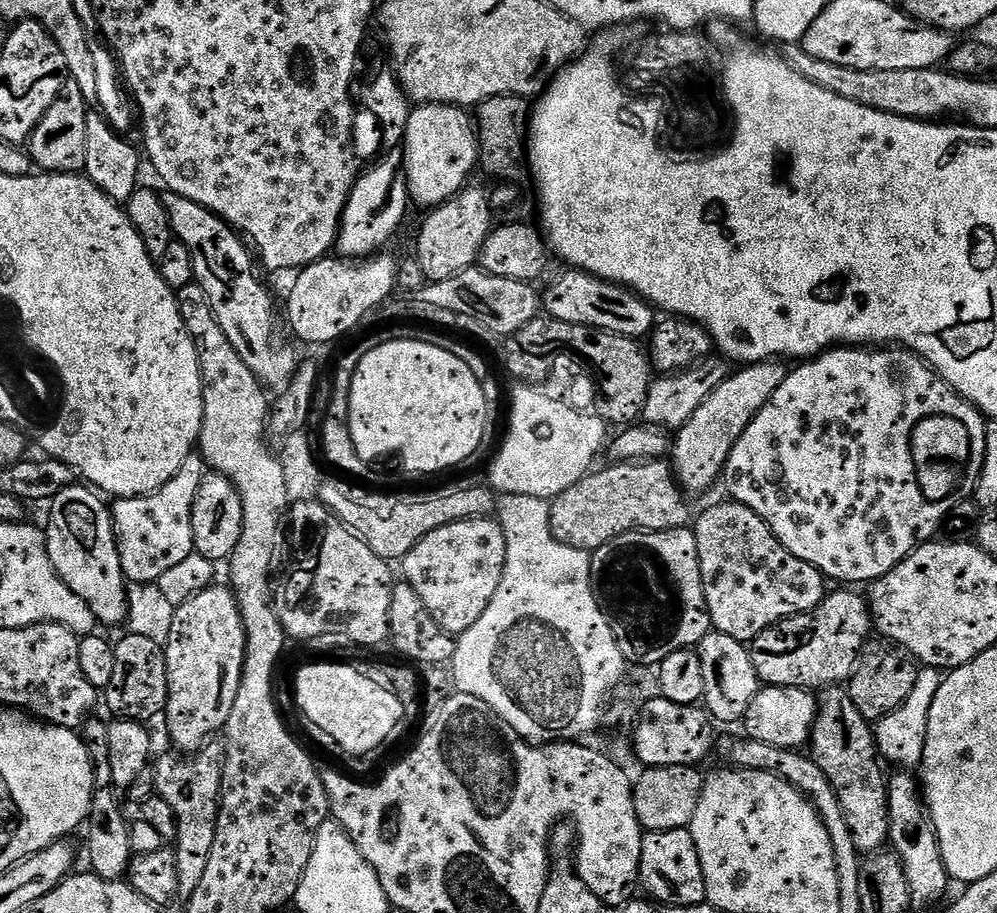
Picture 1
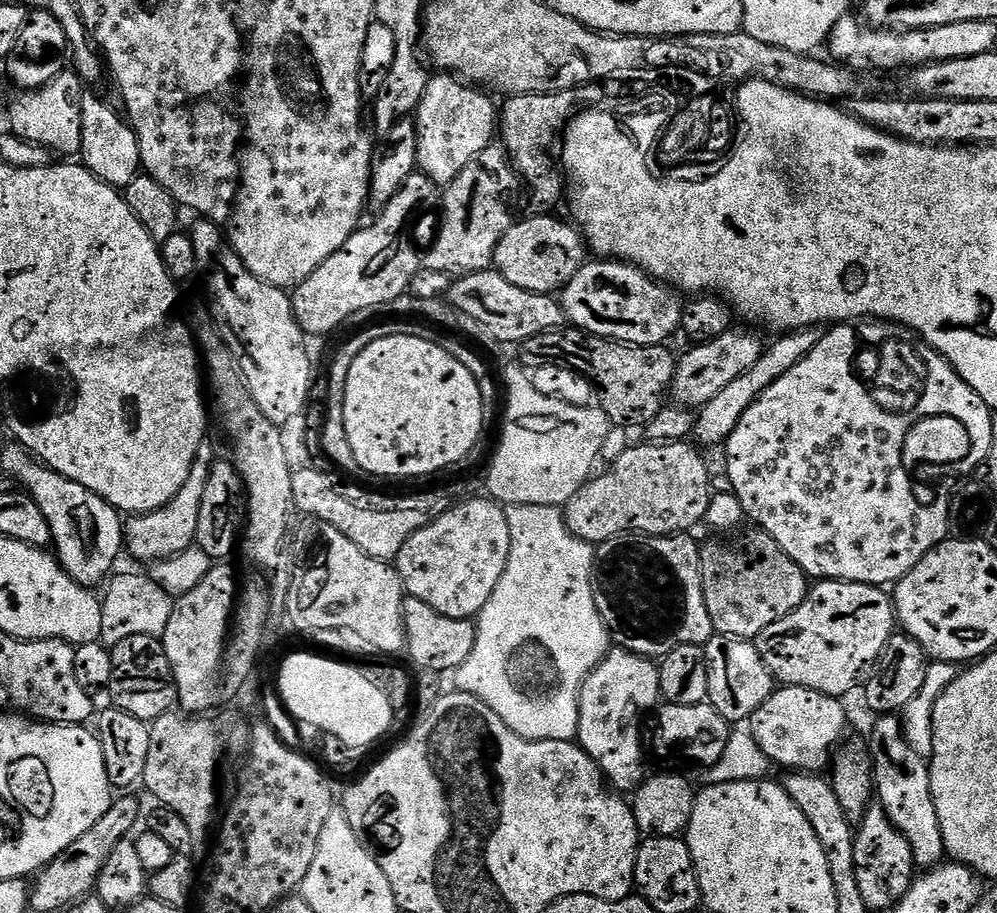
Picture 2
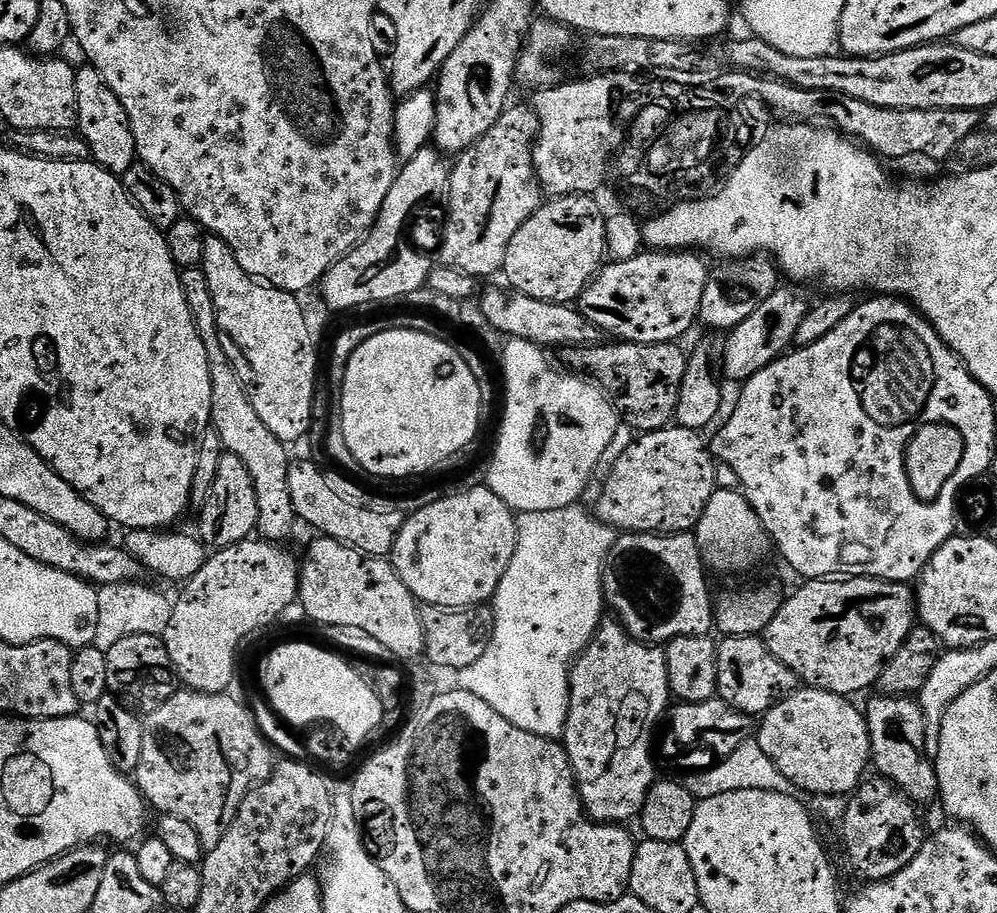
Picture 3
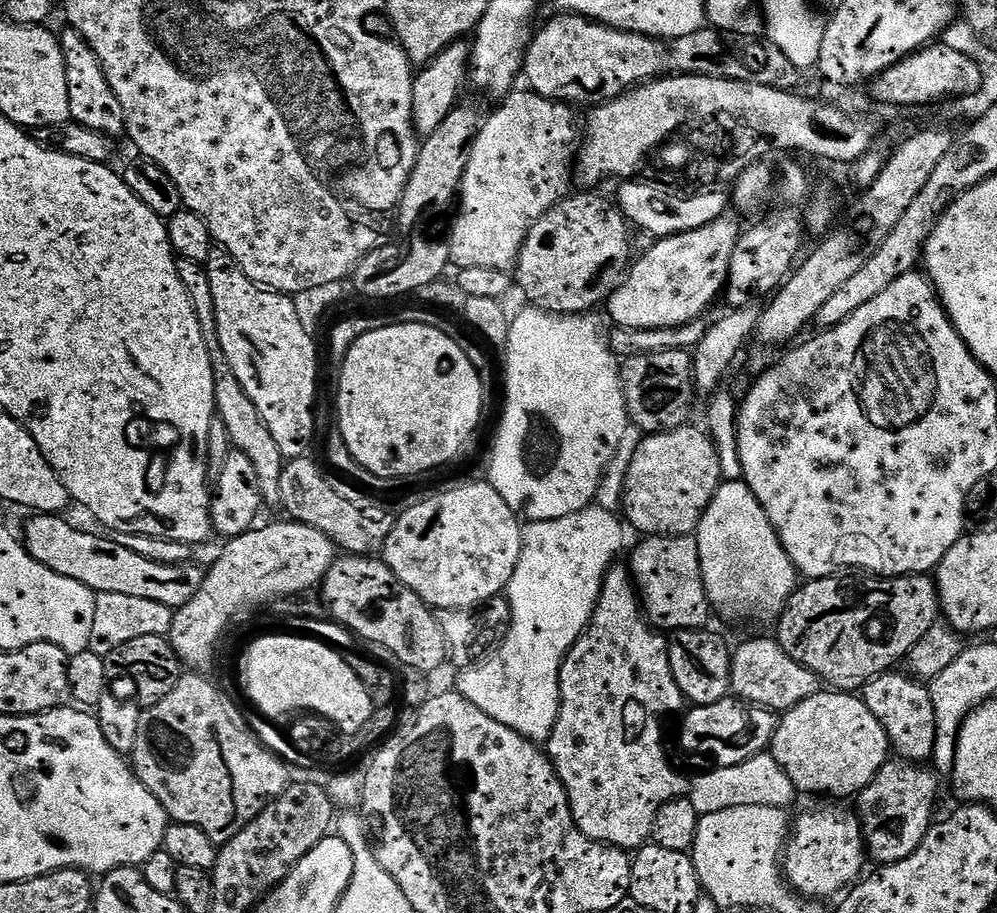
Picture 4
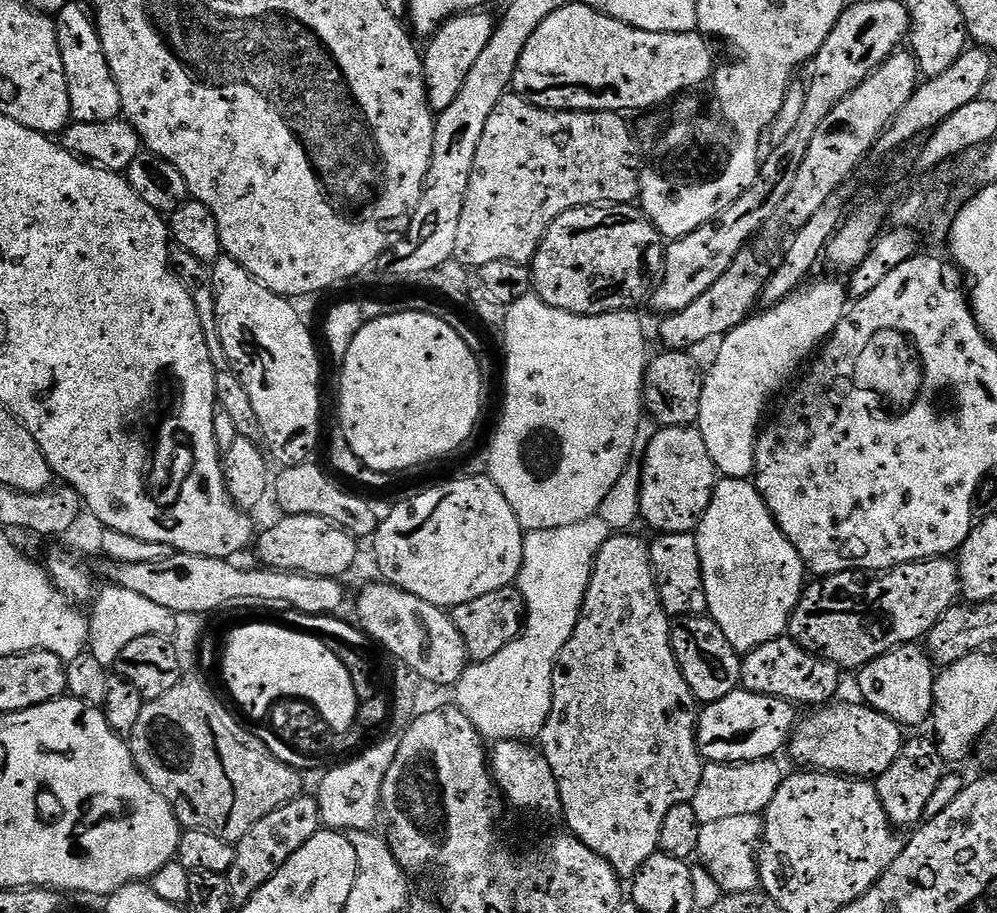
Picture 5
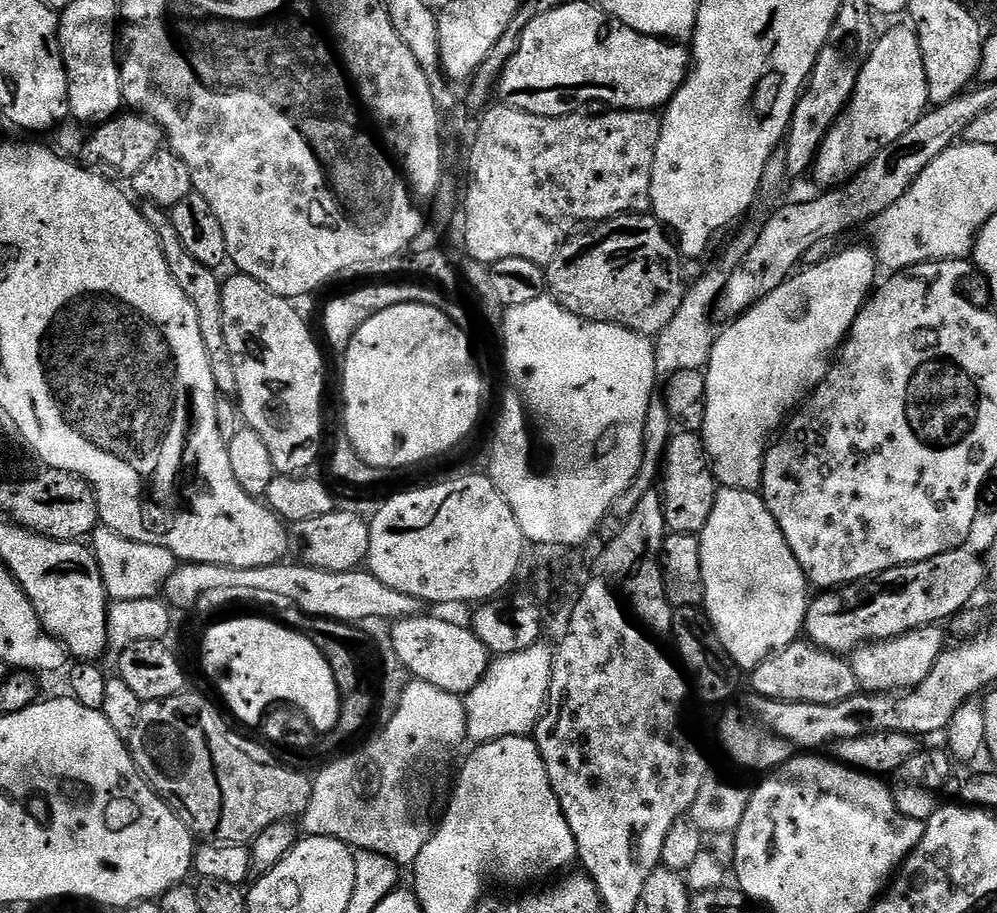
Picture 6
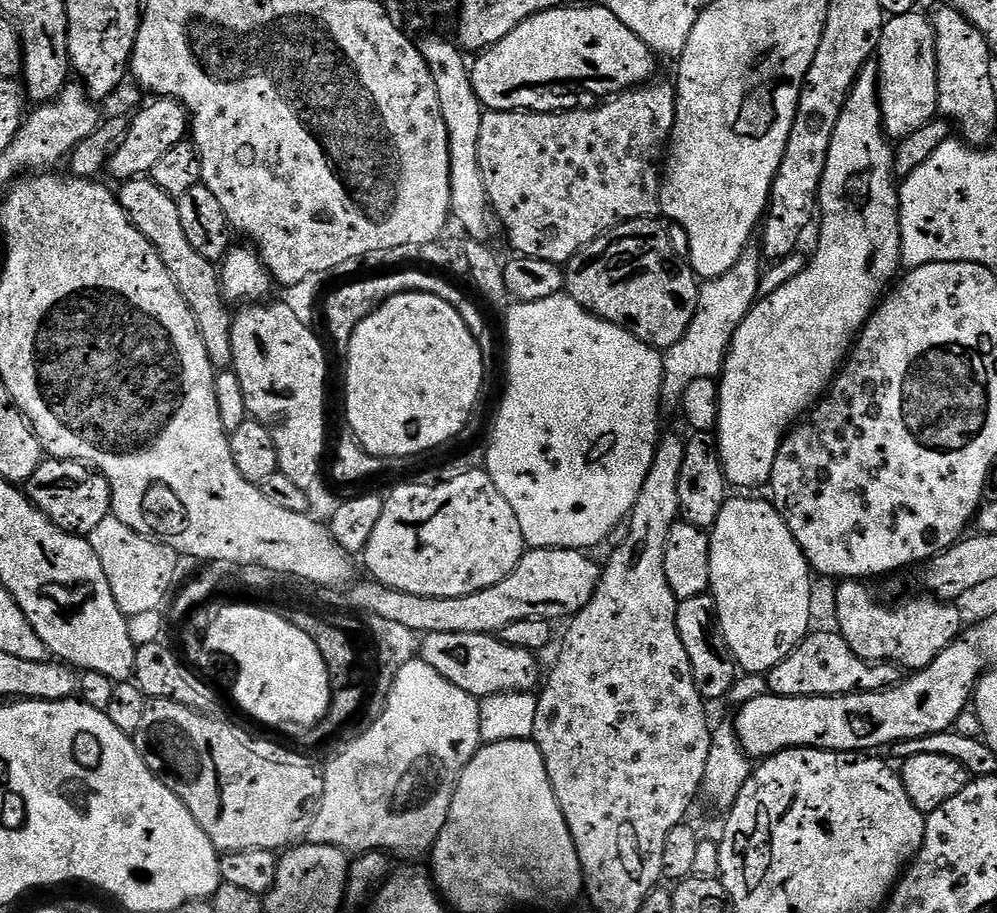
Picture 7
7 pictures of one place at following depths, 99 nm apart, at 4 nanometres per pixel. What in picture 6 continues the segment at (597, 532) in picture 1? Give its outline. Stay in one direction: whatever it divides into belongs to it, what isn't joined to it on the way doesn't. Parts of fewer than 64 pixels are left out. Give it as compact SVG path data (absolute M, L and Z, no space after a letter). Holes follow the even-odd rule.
M680 430L671 437L662 459L664 466L664 513L672 532L690 532L699 534L714 510L718 491L717 473L710 463L708 450L703 439L695 431Z

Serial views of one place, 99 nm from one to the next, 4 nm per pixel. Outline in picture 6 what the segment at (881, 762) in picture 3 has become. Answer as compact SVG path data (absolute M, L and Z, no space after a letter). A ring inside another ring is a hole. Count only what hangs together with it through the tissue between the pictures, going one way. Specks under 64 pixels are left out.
M926 624L914 628L901 636L883 640L873 640L857 647L851 659L852 669L855 670L857 685L865 693L894 692L916 688L934 670L934 662L938 662L940 653L946 647L944 632L941 625Z

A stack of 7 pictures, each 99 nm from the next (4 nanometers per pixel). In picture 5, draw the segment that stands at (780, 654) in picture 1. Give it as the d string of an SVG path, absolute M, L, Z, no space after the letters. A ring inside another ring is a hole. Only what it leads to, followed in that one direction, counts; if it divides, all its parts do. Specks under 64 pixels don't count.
M937 558L934 560L917 560L914 564L898 564L895 568L889 568L883 574L865 574L863 572L839 572L836 576L825 576L815 581L817 584L809 583L804 591L800 593L800 601L796 603L796 609L792 611L792 617L788 619L787 635L792 637L792 641L798 646L802 646L807 652L813 652L815 656L820 656L824 660L829 660L841 670L853 668L859 670L864 668L874 658L882 658L882 654L892 652L899 648L901 644L916 644L927 637L930 629L936 625L938 618L946 614L961 599L960 591L960 570L957 561L952 558Z

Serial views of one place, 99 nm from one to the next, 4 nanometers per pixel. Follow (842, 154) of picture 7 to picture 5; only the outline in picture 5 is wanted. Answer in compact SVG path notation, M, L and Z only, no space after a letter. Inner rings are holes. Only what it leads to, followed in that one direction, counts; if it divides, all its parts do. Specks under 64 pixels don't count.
M836 280L811 284L793 292L778 306L763 309L759 313L761 316L750 315L719 341L716 361L704 377L698 427L702 442L706 442L706 450L710 450L710 458L721 477L746 480L753 475L756 438L762 431L768 403L776 395L781 395L780 387L801 371L805 361L831 336L844 317L845 285Z

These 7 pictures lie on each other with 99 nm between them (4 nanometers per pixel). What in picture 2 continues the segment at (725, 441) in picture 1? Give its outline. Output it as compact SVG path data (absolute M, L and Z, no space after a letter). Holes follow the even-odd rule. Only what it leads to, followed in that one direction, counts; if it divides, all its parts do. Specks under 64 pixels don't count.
M819 327L802 328L798 332L777 335L773 339L776 341L765 347L758 362L754 362L754 366L750 366L750 370L746 370L746 374L742 374L742 378L730 382L730 386L726 386L726 390L720 391L716 397L710 398L710 402L706 402L704 407L699 409L696 417L695 439L700 439L701 445L723 445L724 441L730 438L730 434L734 434L734 426L738 426L738 418L742 418L742 414L746 414L750 405L770 386L774 386L774 382L778 382L778 378L782 378L782 374L786 374L786 370L794 370L794 366L798 366L798 362L802 362L802 358L806 358L806 354L810 354L810 350L814 350L814 346L818 346L821 335Z

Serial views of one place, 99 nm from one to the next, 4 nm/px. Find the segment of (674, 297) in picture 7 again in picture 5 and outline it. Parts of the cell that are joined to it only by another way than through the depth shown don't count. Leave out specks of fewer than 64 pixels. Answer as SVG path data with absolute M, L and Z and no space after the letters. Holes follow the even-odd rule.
M630 204L593 206L566 210L546 230L532 263L532 286L542 302L558 310L566 310L579 316L597 316L611 312L635 309L635 304L645 303L650 283L659 281L664 274L666 241L660 231L649 222L639 207Z

